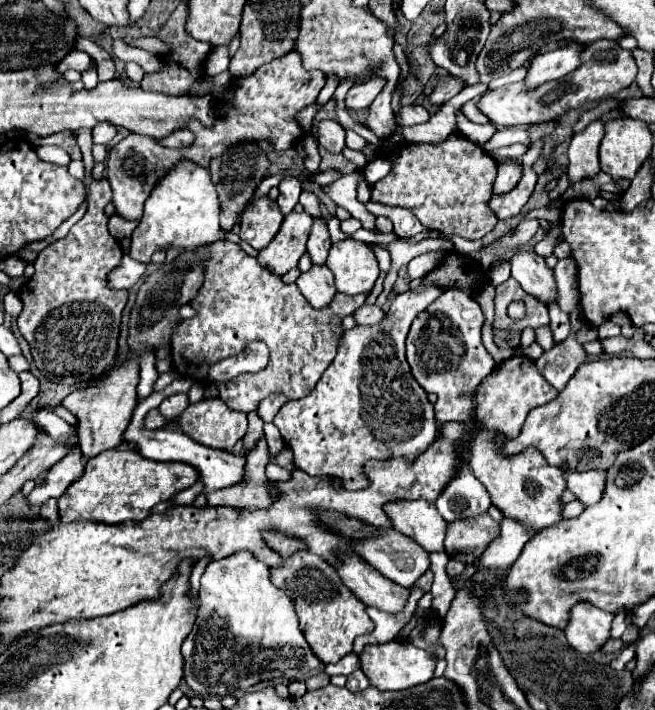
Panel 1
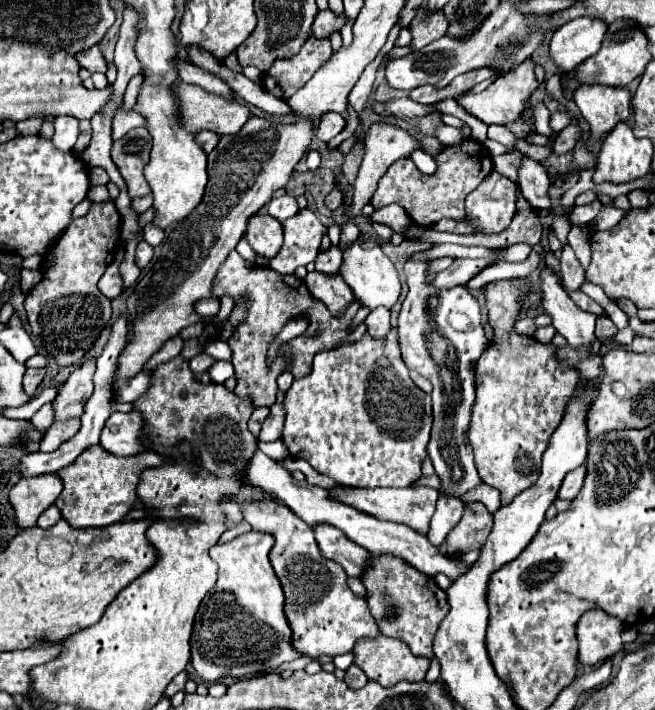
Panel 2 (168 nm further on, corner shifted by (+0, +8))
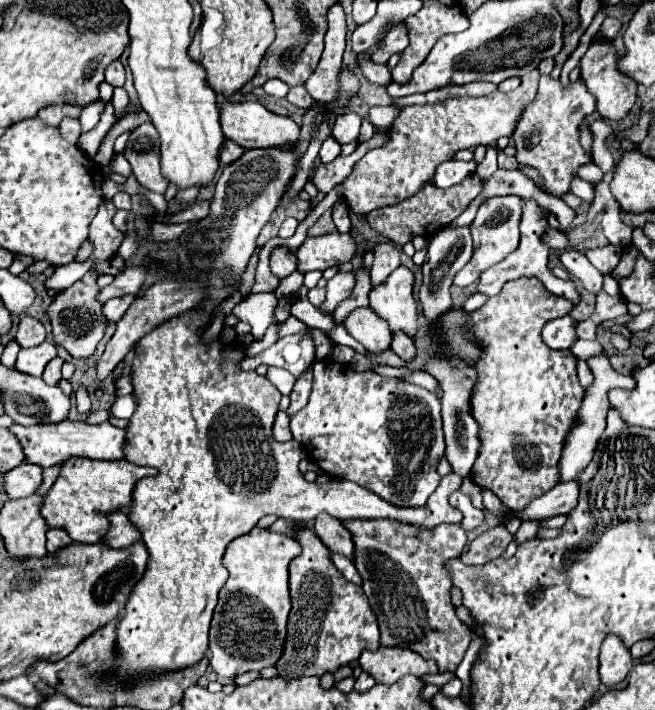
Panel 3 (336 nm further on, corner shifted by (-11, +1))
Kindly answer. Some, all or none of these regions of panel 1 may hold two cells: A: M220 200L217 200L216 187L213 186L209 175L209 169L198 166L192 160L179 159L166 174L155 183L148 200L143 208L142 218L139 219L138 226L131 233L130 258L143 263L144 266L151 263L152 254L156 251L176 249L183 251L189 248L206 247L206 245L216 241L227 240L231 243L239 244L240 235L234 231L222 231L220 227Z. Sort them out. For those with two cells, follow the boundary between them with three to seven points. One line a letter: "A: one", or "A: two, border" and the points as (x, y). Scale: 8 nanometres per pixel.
A: one

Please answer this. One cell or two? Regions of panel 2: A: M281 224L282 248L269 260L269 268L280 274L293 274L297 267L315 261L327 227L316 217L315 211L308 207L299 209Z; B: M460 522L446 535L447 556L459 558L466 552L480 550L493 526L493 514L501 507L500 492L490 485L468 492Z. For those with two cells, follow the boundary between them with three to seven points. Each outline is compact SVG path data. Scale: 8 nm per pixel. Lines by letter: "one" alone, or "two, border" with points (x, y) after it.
A: one
B: two, border (465, 502), (477, 500), (493, 513)

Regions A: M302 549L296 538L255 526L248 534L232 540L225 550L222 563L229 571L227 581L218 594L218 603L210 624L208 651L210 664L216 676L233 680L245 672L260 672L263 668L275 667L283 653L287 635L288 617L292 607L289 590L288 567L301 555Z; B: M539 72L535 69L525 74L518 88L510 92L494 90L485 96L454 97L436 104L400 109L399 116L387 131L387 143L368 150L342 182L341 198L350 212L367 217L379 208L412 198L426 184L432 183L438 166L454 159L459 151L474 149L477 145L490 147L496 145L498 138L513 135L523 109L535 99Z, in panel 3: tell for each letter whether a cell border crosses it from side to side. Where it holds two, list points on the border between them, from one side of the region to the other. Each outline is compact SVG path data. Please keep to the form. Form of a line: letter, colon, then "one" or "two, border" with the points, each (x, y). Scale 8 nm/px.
A: one
B: one

